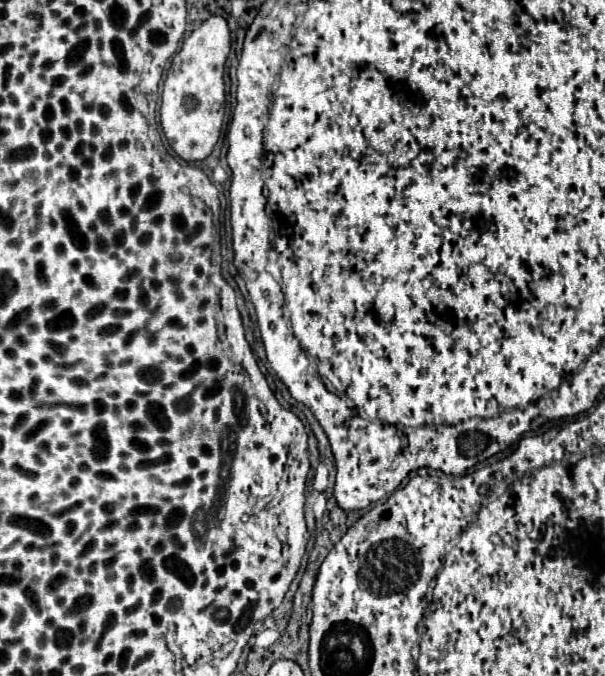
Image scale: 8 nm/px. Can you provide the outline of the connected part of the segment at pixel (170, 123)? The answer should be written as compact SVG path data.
M210 15L184 39L182 49L172 57L162 91L160 125L170 147L188 163L206 159L220 139L226 103L224 63L230 45L231 33L226 19Z

